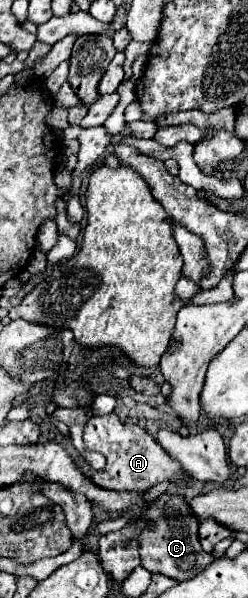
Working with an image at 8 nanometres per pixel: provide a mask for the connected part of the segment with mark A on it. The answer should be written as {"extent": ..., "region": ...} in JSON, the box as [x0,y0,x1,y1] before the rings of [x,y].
{"extent":[75,412,189,490],"region":[[[115,412],[105,414],[105,416],[91,416],[85,424],[83,430],[83,444],[87,450],[101,452],[107,458],[107,464],[103,470],[93,470],[87,460],[77,454],[75,466],[99,488],[105,490],[145,490],[153,488],[155,484],[163,480],[173,480],[173,482],[183,482],[189,476],[177,468],[177,462],[169,460],[165,456],[165,450],[159,448],[159,444],[149,436],[141,426],[137,424],[123,424]]]}

